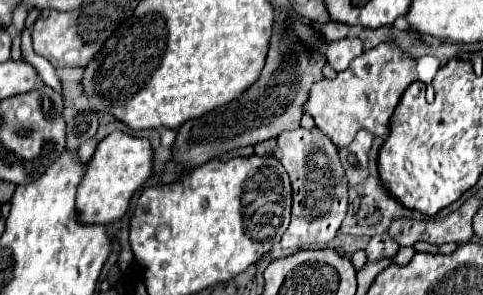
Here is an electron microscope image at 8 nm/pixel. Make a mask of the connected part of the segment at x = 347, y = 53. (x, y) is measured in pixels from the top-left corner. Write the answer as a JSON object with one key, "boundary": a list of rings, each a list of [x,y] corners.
{"boundary":[[[344,37],[328,45],[326,59],[336,71],[344,71],[356,57],[362,55],[362,51],[364,51],[364,45],[358,37]]]}

